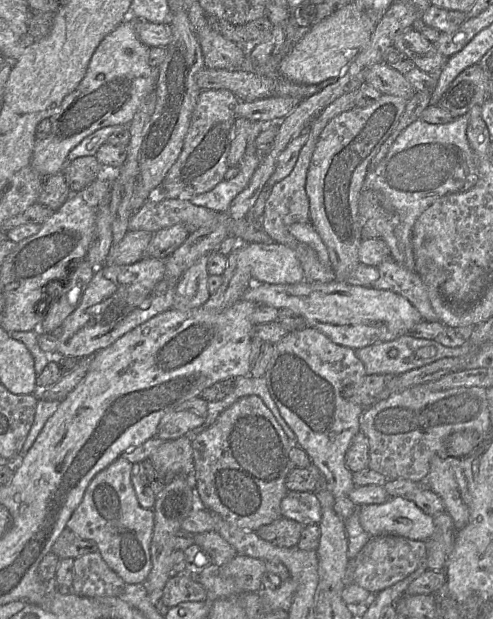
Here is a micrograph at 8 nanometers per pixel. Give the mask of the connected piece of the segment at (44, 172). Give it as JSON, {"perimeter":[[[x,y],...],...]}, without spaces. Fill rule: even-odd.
{"perimeter":[[[128,16],[112,32],[106,35],[95,49],[86,73],[74,91],[64,97],[55,113],[49,118],[51,130],[46,138],[36,141],[31,166],[41,176],[47,177],[64,171],[69,152],[85,137],[107,126],[128,126],[145,98],[155,89],[158,70],[149,64],[150,47],[138,38],[134,23]]]}

